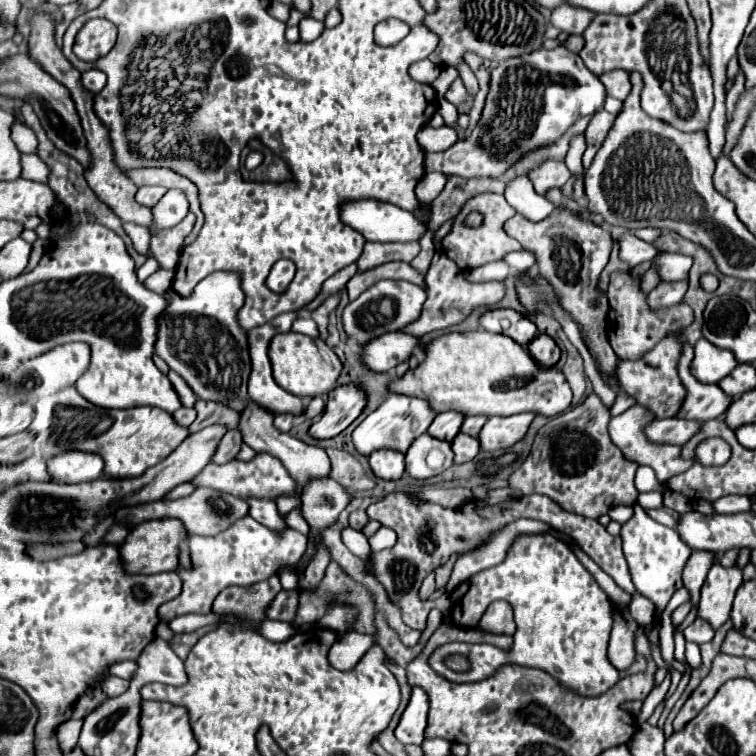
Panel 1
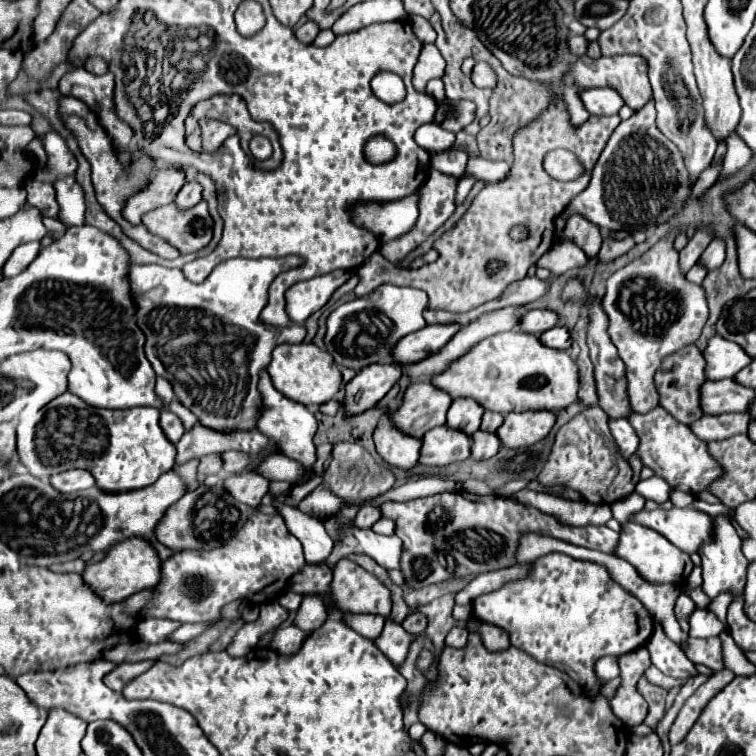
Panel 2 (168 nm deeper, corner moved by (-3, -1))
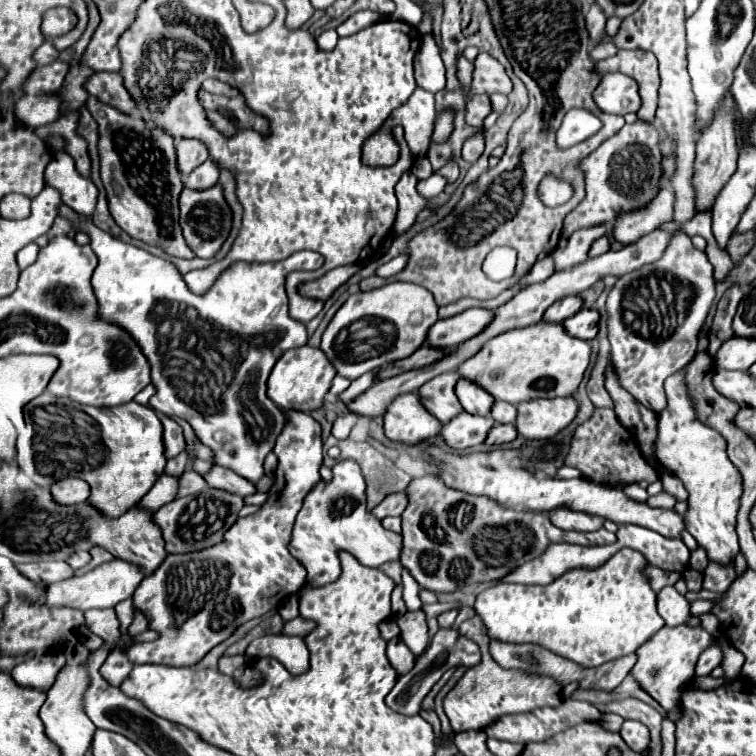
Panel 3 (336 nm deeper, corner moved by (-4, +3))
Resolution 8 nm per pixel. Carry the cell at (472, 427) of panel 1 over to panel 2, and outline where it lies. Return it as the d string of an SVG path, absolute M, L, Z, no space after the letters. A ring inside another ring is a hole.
M485 411L483 413L483 431L497 431L503 425L503 415L495 411Z

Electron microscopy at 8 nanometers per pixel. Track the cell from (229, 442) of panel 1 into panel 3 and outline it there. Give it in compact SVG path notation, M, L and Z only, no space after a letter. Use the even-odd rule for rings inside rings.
M188 469L184 471L184 475L180 477L180 489L178 489L178 497L184 497L184 495L190 495L190 493L198 493L200 489L206 487L206 479L194 471L194 469Z

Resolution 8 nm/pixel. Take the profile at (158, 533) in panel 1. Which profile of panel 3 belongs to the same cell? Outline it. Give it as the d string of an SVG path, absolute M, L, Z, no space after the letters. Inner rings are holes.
M112 559L108 563L98 565L96 569L80 575L74 575L72 579L60 581L60 583L52 583L46 589L46 603L50 607L74 607L80 611L88 611L88 609L104 609L104 607L116 607L120 601L130 599L136 591L136 587L140 585L140 581L144 579L144 571L140 571L140 567L136 567L134 563L128 563L124 559Z

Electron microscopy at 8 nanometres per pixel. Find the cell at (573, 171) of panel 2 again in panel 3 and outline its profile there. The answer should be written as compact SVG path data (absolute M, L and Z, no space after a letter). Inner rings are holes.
M642 119L632 125L624 125L614 137L606 139L592 155L588 155L588 159L582 159L580 169L584 171L586 197L566 215L562 227L564 239L580 227L596 227L600 223L616 221L620 211L648 207L648 203L656 197L656 191L660 191L658 183L662 179L660 131L654 123L644 123Z

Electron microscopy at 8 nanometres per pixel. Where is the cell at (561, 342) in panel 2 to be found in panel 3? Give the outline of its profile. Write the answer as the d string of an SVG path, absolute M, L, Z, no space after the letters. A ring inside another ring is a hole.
M580 309L576 315L566 319L562 325L572 337L590 341L598 333L598 313L594 309Z

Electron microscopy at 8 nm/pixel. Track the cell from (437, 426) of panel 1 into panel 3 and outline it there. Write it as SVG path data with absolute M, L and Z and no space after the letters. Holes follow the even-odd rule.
M460 379L456 383L456 395L460 399L462 409L468 411L470 415L488 415L494 403L492 395L488 395L482 387L466 379Z

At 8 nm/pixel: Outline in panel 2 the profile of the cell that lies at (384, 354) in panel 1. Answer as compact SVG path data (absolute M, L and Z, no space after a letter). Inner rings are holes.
M447 323L447 325L427 325L411 335L407 339L399 341L399 347L395 349L393 361L409 365L415 361L425 359L427 355L433 355L443 345L449 343L449 339L461 329L459 323Z

